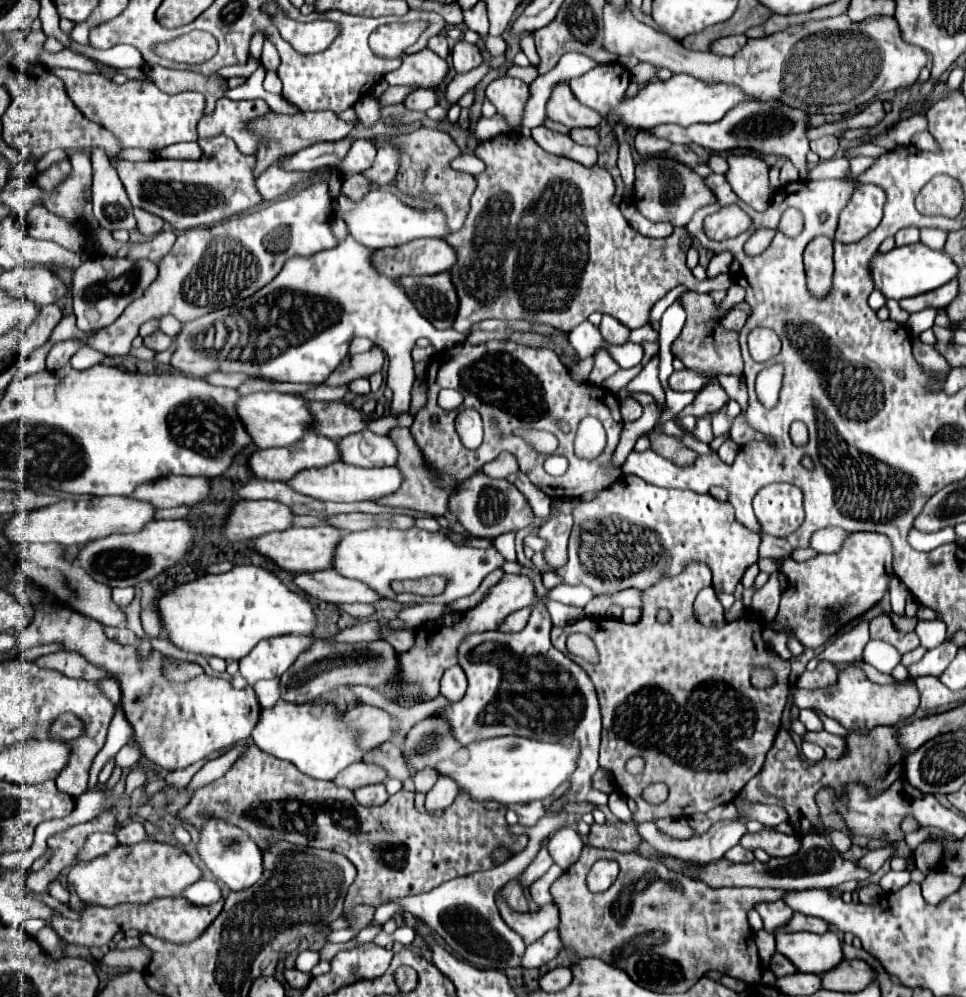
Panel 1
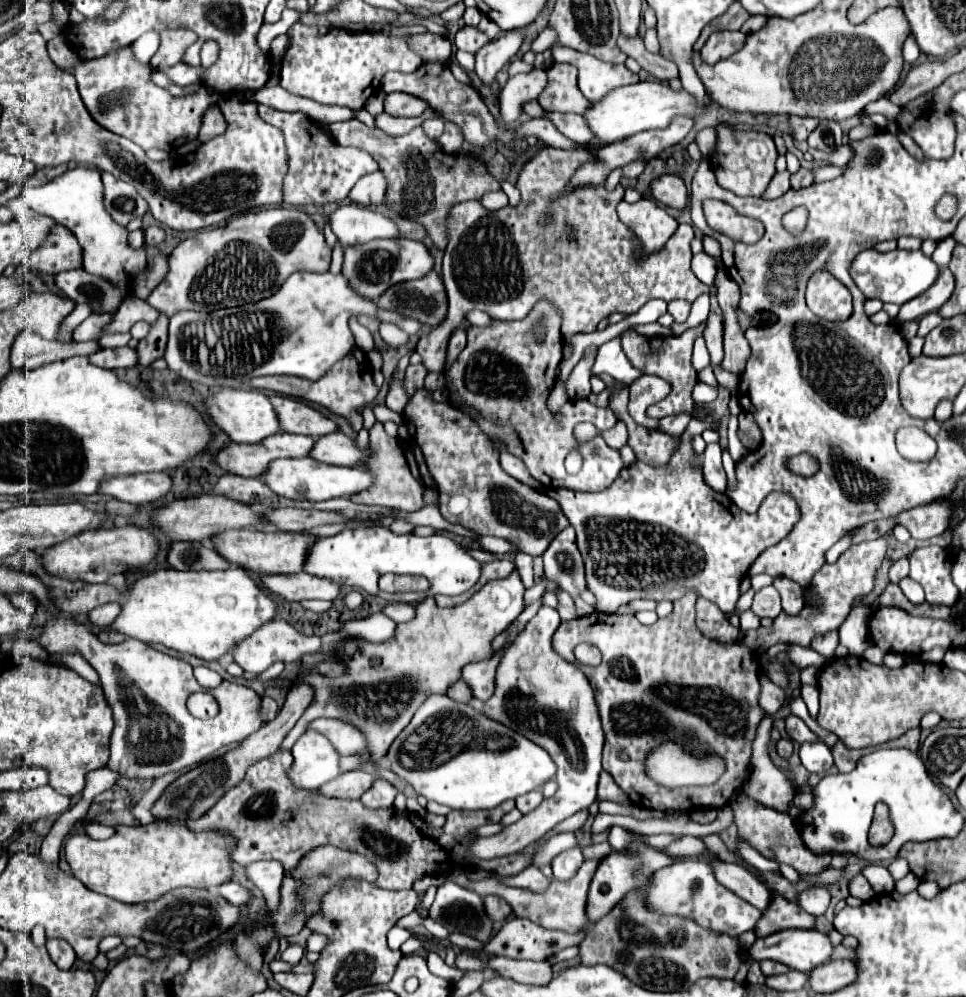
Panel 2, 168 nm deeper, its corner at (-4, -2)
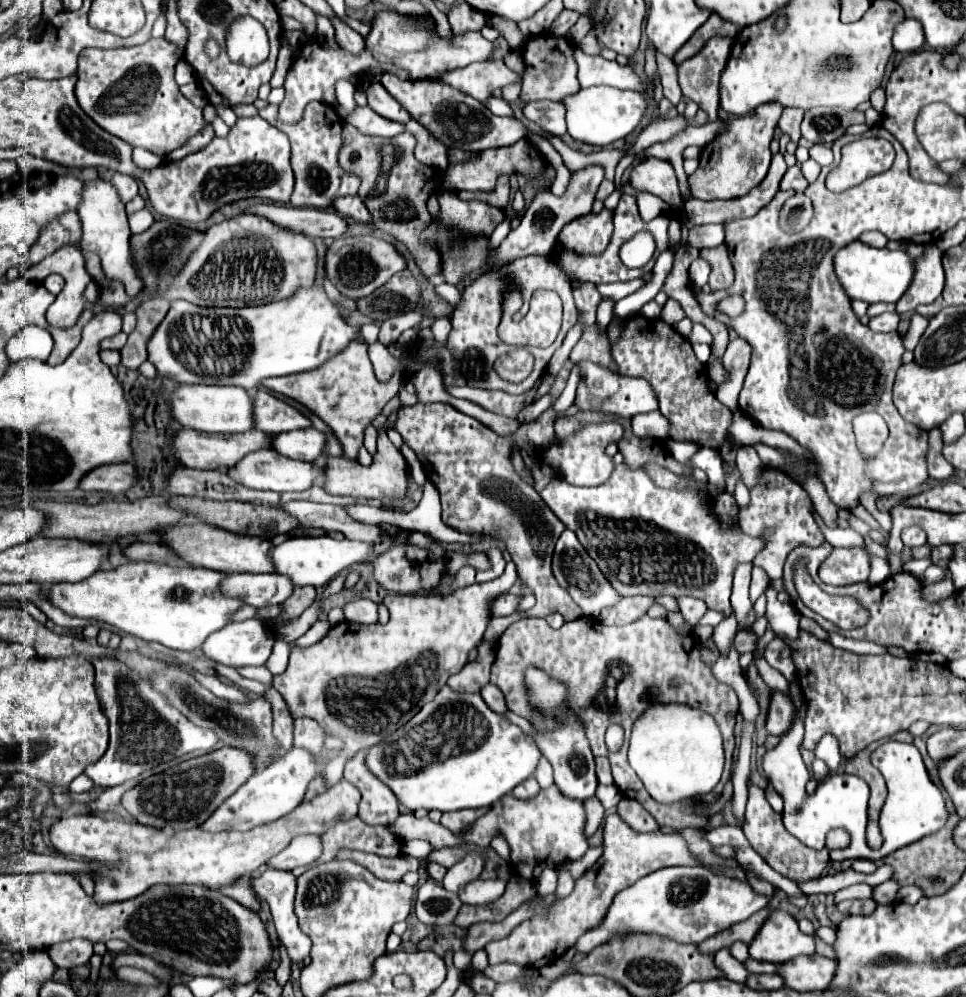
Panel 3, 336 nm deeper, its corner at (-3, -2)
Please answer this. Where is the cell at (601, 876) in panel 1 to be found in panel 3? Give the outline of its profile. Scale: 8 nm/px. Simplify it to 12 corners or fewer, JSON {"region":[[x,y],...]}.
{"region":[[618,814],[604,854],[550,918],[488,942],[490,964],[542,968],[602,924],[614,896],[668,866],[702,866],[678,832],[636,832]]}

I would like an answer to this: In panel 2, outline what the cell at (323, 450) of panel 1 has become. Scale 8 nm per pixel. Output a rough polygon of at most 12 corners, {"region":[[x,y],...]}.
{"region":[[273,434],[259,444],[229,442],[215,462],[257,478],[275,458],[309,456],[311,436]]}

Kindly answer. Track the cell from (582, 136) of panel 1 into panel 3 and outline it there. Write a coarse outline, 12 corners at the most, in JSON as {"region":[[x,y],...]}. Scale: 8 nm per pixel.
{"region":[[530,102],[524,116],[554,136],[566,134],[566,108]]}

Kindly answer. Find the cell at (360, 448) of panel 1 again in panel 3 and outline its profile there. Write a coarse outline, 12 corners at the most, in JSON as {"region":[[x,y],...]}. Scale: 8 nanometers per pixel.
{"region":[[316,428],[282,432],[274,450],[296,460],[326,458],[328,438]]}

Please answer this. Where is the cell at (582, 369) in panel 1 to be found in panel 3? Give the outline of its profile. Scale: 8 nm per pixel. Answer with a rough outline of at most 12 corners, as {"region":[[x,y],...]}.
{"region":[[450,404],[402,406],[442,520],[500,538],[534,590],[524,612],[582,616],[552,576],[560,518],[520,480],[554,410],[498,436]]}

